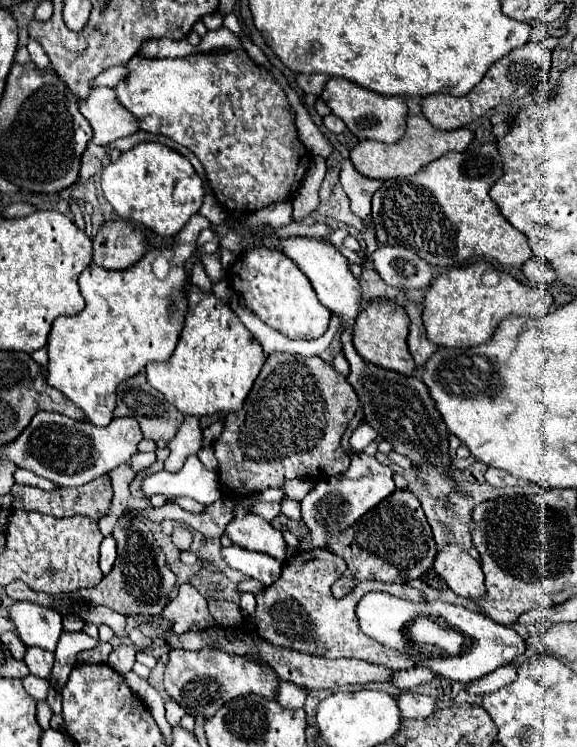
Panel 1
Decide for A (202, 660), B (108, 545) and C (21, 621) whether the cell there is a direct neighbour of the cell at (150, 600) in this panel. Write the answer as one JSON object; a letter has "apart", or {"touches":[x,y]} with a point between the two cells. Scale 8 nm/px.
{"A":"apart","B":{"touches":[116,555]},"C":{"touches":[34,602]}}

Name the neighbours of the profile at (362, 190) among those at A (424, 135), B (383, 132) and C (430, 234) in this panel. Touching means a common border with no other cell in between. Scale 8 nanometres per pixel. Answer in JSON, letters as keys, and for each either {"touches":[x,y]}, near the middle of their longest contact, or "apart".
{"A":{"touches":[363,174]},"B":"apart","C":{"touches":[371,198]}}

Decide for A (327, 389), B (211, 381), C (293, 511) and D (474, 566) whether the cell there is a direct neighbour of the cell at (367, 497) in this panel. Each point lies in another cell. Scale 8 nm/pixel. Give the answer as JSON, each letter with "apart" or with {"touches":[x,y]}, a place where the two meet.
{"A":{"touches":[337,474]},"B":"apart","C":{"touches":[301,512]},"D":"apart"}

